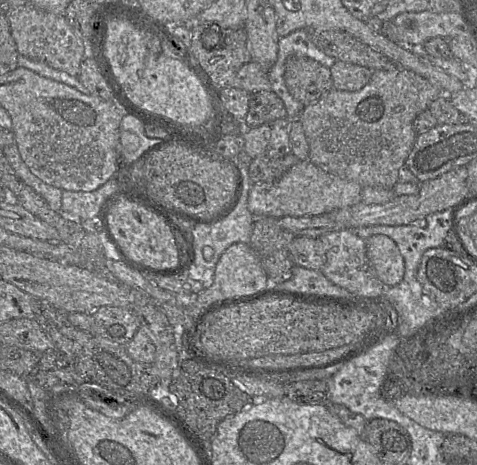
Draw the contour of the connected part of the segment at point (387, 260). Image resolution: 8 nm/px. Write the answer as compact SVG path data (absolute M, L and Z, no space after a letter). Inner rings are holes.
M381 234L365 239L366 256L377 277L386 286L399 284L405 273L405 261L396 243Z

